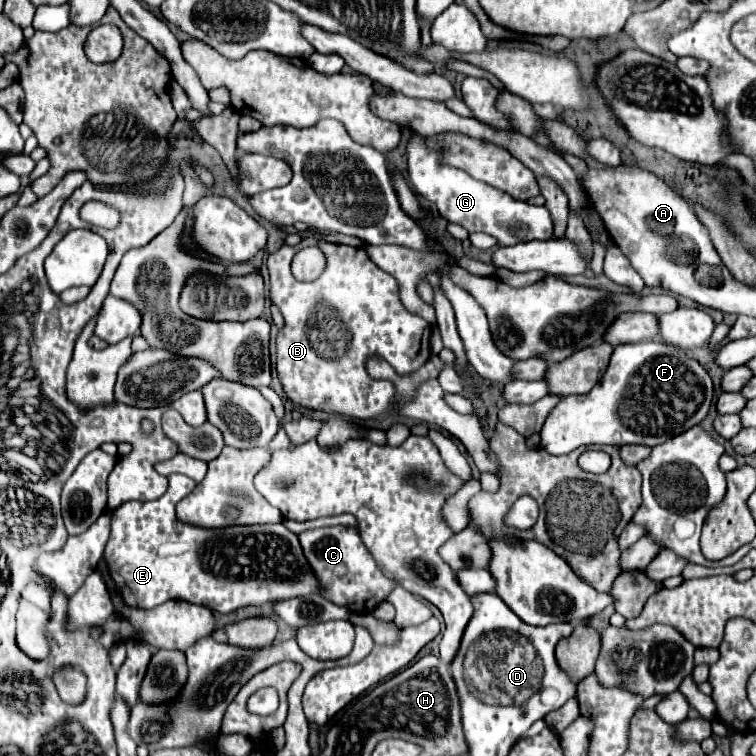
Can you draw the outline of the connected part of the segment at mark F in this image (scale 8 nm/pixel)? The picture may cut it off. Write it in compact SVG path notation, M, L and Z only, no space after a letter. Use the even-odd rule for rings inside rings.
M661 341L617 345L605 375L587 395L567 395L561 399L561 403L557 403L557 407L553 407L553 411L547 415L543 423L539 447L549 451L551 455L569 453L581 445L621 447L627 443L639 443L639 445L653 447L665 443L665 439L671 439L695 427L707 415L711 407L711 399L713 399L711 377L695 359L687 357L685 351Z

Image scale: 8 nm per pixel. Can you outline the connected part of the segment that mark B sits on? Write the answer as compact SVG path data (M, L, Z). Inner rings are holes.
M305 237L299 245L283 245L269 255L269 299L281 309L285 325L277 333L277 375L285 395L299 407L339 413L353 419L371 417L409 417L413 421L433 423L457 437L467 453L473 457L481 473L499 475L497 455L493 455L489 441L475 415L461 415L443 401L445 391L437 379L423 383L411 403L393 403L395 385L387 379L373 379L365 371L365 361L371 355L381 355L391 363L395 373L407 375L417 371L431 353L429 335L431 325L409 313L399 299L395 277L379 269L365 249L329 243L319 237ZM317 245L327 257L327 267L319 279L301 283L291 275L291 259L295 251Z

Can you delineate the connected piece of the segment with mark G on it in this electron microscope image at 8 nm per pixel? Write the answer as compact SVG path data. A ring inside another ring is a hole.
M417 135L409 143L407 153L409 153L411 187L423 199L433 201L441 217L447 219L449 223L457 223L465 227L469 233L485 231L497 237L499 245L517 245L521 241L551 239L553 223L545 207L535 207L535 205L527 205L525 201L511 199L511 195L473 179L469 173L461 169L455 169L451 165L441 165L437 151L429 149L421 135Z

